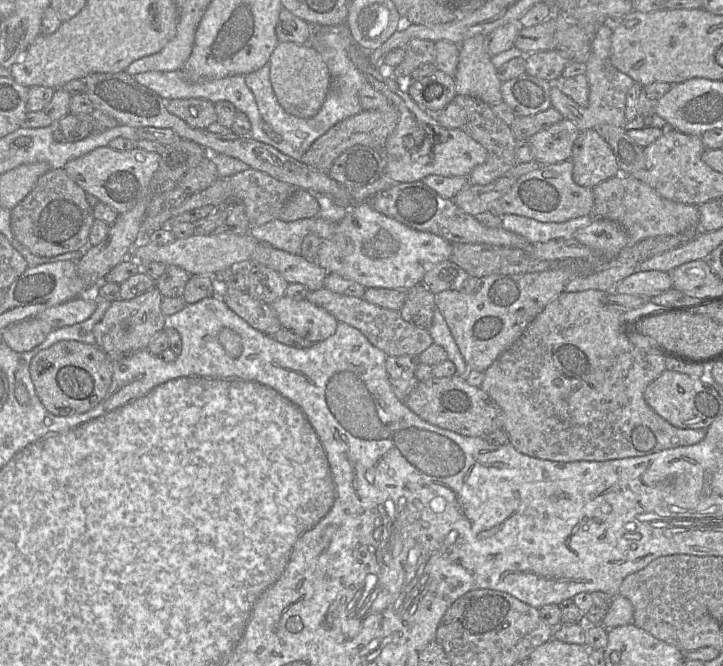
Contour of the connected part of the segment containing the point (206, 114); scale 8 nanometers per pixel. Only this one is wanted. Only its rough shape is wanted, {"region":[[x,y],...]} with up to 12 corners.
{"region":[[165,99],[165,108],[192,128],[217,121],[214,103]]}

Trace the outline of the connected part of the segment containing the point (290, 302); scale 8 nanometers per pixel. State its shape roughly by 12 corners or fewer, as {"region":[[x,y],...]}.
{"region":[[284,295],[271,306],[282,327],[312,343],[338,326],[306,298]]}

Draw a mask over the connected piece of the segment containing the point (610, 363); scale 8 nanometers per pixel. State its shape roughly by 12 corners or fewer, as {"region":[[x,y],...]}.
{"region":[[600,290],[562,292],[485,370],[518,452],[646,456],[707,429]]}

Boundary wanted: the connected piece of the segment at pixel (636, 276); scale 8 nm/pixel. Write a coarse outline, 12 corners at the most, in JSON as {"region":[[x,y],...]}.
{"region":[[668,272],[633,273],[616,294],[651,298],[671,288]]}

